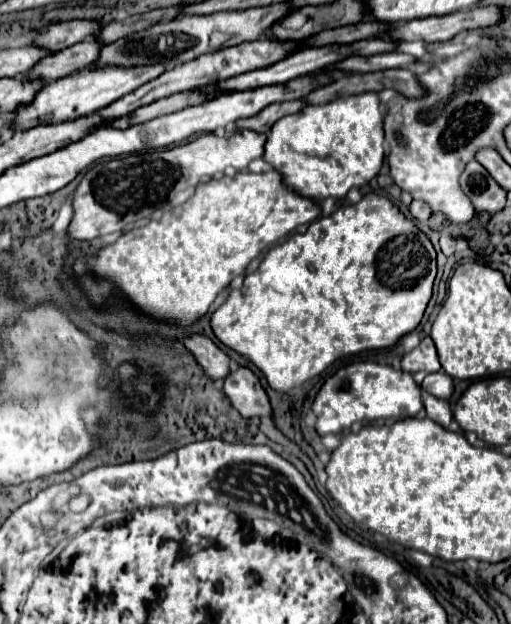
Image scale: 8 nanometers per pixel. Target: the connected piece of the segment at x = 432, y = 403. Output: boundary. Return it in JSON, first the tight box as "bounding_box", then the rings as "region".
{"bounding_box":[424,397,452,427],"region":[[[426,397],[424,399],[424,409],[428,413],[428,417],[436,423],[440,423],[442,427],[448,427],[450,421],[452,421],[452,409],[450,405],[444,401],[444,399],[438,399],[438,397]]]}

